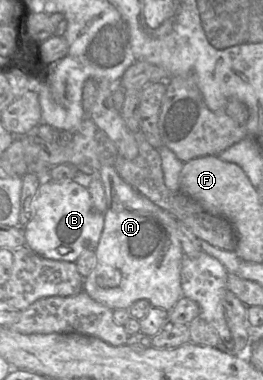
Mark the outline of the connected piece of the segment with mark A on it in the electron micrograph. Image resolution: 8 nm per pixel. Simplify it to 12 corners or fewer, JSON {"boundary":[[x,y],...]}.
{"boundary":[[103,166],[84,292],[111,310],[182,296],[177,220]]}

